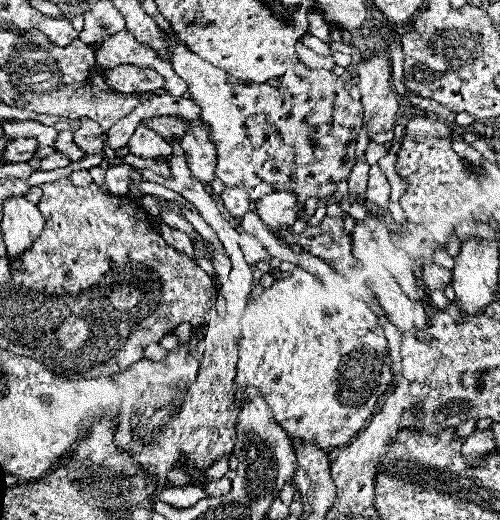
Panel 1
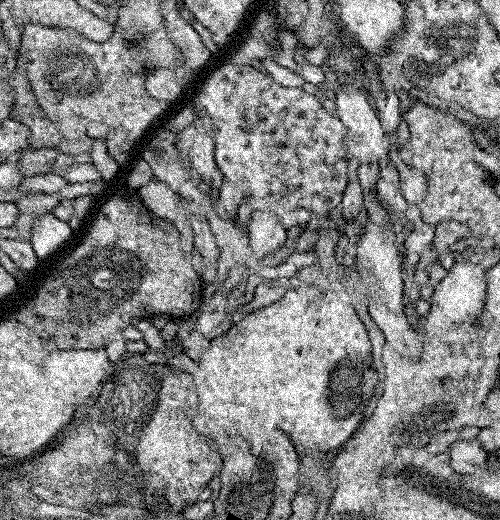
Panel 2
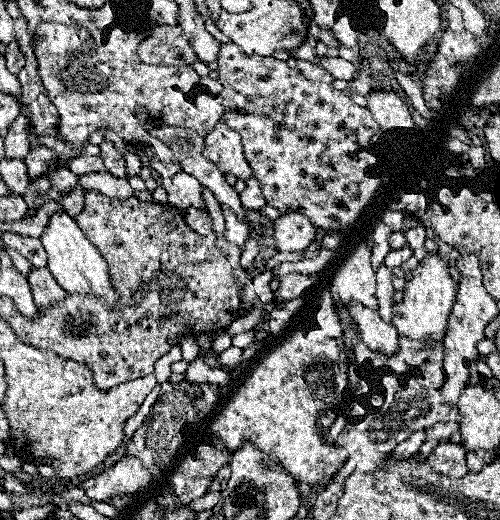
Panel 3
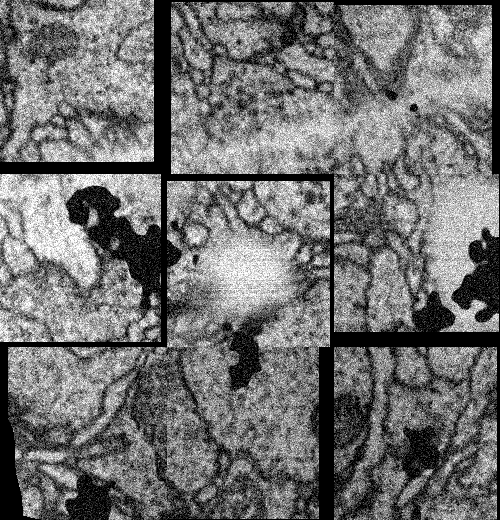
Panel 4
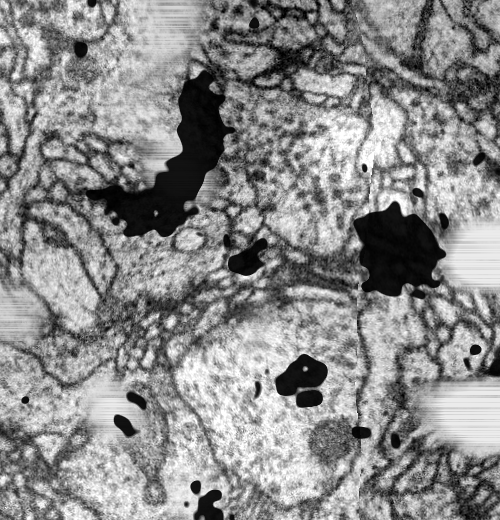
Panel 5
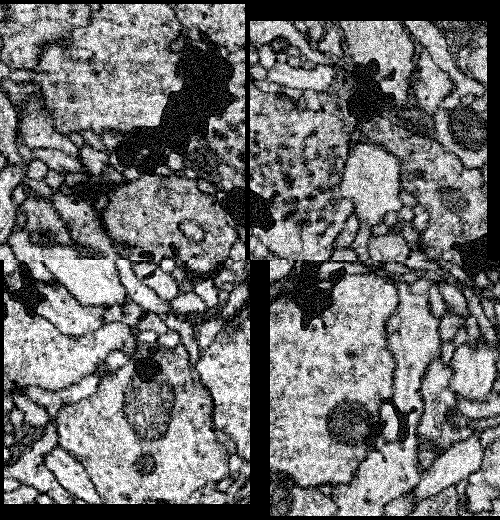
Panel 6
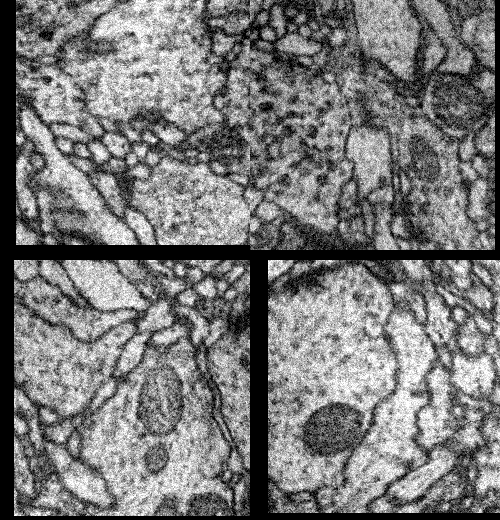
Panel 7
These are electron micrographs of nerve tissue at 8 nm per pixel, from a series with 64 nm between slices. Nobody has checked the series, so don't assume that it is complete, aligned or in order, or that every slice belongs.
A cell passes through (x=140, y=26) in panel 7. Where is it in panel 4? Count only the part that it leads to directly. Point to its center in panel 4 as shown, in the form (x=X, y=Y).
(x=56, y=57)

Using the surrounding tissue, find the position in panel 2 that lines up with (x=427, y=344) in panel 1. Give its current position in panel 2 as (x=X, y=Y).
(x=407, y=348)

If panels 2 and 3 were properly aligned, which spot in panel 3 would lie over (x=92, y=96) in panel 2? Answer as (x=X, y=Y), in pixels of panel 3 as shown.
(x=101, y=90)

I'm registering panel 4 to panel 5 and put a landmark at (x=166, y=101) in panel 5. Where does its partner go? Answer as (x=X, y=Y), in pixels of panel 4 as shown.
(x=142, y=68)

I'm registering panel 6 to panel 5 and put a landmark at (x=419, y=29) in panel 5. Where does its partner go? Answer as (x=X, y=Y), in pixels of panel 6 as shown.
(x=406, y=73)

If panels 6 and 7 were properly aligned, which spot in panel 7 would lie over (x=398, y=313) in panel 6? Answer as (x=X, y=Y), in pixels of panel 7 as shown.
(x=390, y=315)

